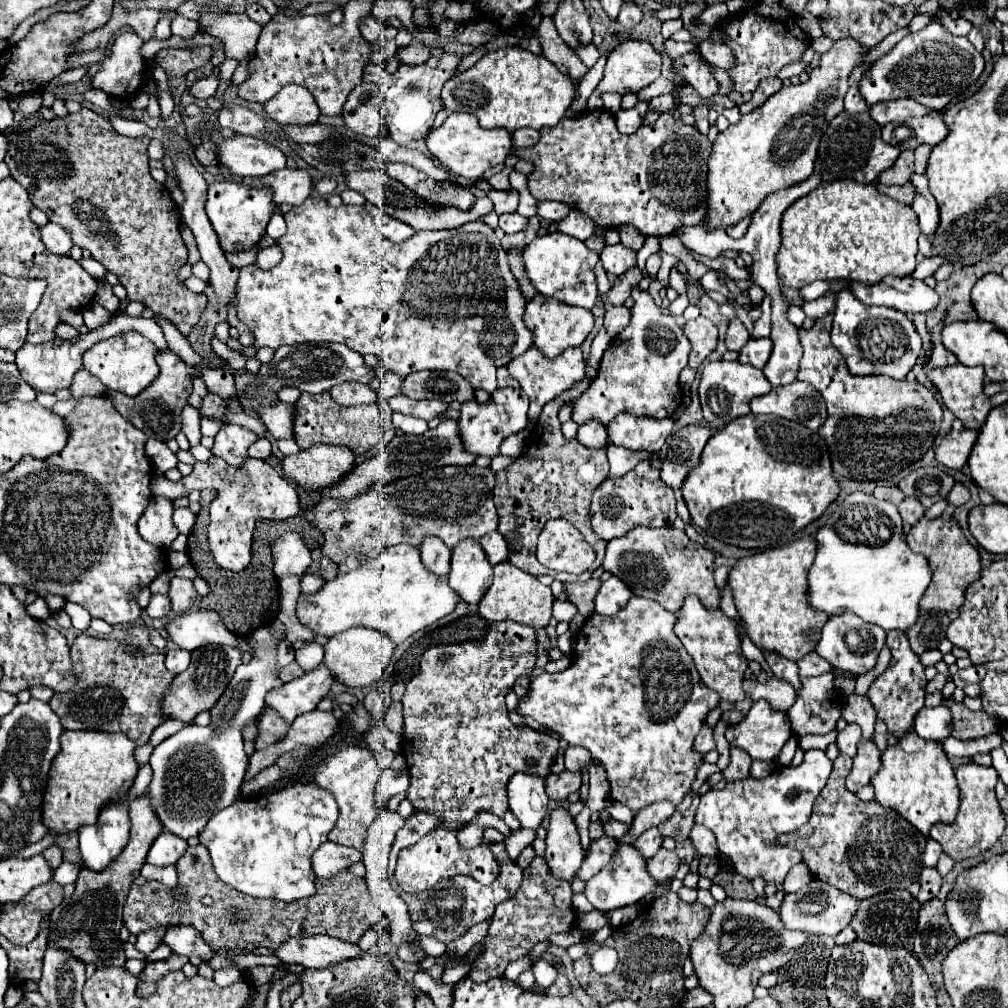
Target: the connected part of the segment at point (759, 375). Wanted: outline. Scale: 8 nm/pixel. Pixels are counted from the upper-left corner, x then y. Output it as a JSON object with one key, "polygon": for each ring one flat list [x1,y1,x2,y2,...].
{"polygon":[[714,361,708,363,702,371,700,379,700,401,702,401,702,415,710,423,712,429,720,431,730,421,744,417,750,413,752,397,760,397,772,389,770,381,764,377,762,371,742,365,738,361]]}

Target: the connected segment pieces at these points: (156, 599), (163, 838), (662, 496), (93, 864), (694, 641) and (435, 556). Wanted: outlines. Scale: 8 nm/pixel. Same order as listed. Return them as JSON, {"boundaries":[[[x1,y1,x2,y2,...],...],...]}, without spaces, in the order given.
{"boundaries":[[[152,595,150,597,150,603,146,607,146,613,148,615,156,615,156,619,160,619,164,615,170,615,172,613,172,607,170,607,168,595]],[[160,833,148,851,146,863,154,867,174,865,184,855,186,847,186,841,182,841,180,837,174,837,172,833]],[[640,461,630,473,622,477,608,477,598,485,592,497,590,505,590,517,594,531,610,541,614,537,626,535,636,525,646,527,666,527,672,525,676,515,676,497,672,489,666,489,666,485,660,479,660,469,652,467,648,461]],[[150,765,140,767,138,775,136,775,136,781,134,781,134,785,130,789,130,793,126,793,126,797,122,797,118,801,110,801,108,805,104,805,94,825,84,825,84,827,78,829,78,835,80,835,80,853,82,853,84,867,88,867,92,871,102,871,114,857,118,857,122,853,122,849,128,843,128,833,130,833,128,805,130,805,130,801,136,795,140,795,142,791,146,791,146,787,150,783,150,775,148,773,150,773]],[[688,595,680,609,680,617,674,625,674,633,678,635,686,651,692,655,694,665,706,687,710,687,730,703,738,703,744,699,742,681,744,681,744,671,748,669,748,661,740,649,736,623,730,617,726,617,720,609,718,611,706,609,696,595]],[[426,537,426,541,420,545,420,557,428,571,436,575,448,575,450,571,450,555,452,551,438,541,438,537]]]}

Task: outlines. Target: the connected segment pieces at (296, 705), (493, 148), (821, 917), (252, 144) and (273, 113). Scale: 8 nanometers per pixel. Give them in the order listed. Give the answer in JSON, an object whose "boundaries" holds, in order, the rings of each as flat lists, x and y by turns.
{"boundaries":[[[320,665,318,669,304,673,298,679,284,683,278,689,272,689,266,695,266,709,274,709,284,721,292,723,298,715,314,711,318,703,328,695,330,685,334,683,334,675]],[[450,113,448,119,440,127,432,129,426,137,430,155,436,157,454,175,466,179,482,177,488,169,502,163,512,149,512,137,506,133,506,129,482,129,476,121,478,119,470,113]],[[814,879,812,883,808,883,800,891,788,893,784,897,784,903,780,907,780,919,782,919,784,927,792,929,792,931,836,937,850,923,856,909,858,909,858,901,854,897,850,897,850,895,842,893,840,889,834,889,834,887]],[[236,135,222,143,220,163,228,167,232,175,252,177,252,175,268,175,278,169,284,169,286,157,280,149,256,137]],[[300,85,282,87,276,97,264,103,264,111,280,125,312,125,320,117,314,97]]]}

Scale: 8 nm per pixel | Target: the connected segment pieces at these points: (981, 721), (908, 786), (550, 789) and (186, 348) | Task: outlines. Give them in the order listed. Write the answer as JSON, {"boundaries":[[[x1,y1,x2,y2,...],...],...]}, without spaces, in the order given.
{"boundaries":[[[944,699,944,705,948,705,952,711,954,723,950,735,956,739,968,741,968,739,990,735,1000,729,998,721,994,721,994,717,986,717,986,713,982,711,970,711,964,705,956,705,952,699]],[[914,731,900,739,898,745,882,753,882,769,872,777,874,799,882,807,900,813,924,837,930,835,934,823,952,823,958,811,958,785,954,769,938,741,922,741]],[[566,769,558,775,550,773,546,777,546,795,552,801,564,801,570,793,578,791,580,785,582,785,582,777,578,773,572,773]],[[156,315,154,319,156,319,156,323,164,329,164,337,166,337,166,341,168,341,168,347,170,347,176,355,180,355,188,365,200,363,200,357,190,349,190,343,186,341,186,337,184,337,170,321,166,321,166,319,160,317,160,315]]]}

